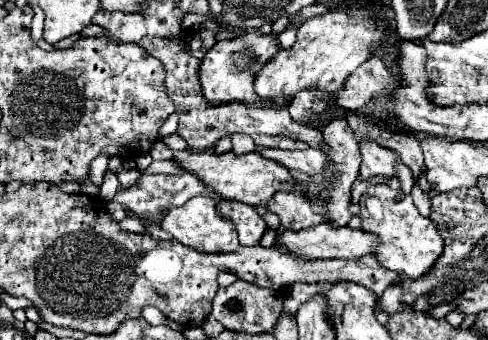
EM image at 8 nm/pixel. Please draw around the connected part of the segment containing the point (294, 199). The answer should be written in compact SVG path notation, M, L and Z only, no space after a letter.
M300 192L274 194L266 208L278 214L284 228L292 228L292 230L304 230L324 222L324 216L316 216L310 208L310 202Z

